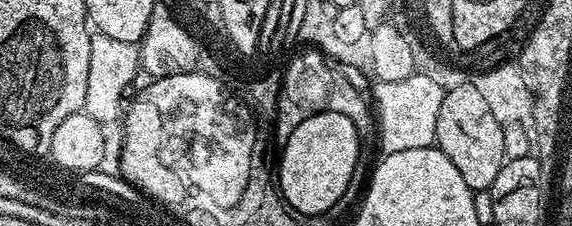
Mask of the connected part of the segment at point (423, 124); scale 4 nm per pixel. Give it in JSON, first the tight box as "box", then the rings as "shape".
{"box":[372,74,446,153],"shape":[[[417,74],[400,78],[400,82],[379,80],[373,86],[372,100],[376,105],[377,139],[381,151],[388,153],[431,147],[436,134],[436,117],[440,115],[440,102],[446,97],[446,90]]]}

